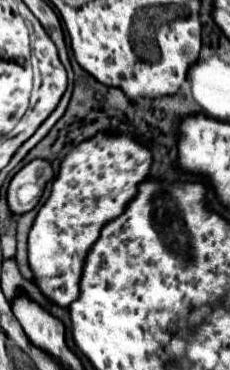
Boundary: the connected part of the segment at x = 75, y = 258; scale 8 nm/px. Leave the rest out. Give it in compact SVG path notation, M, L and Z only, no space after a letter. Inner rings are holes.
M100 133L88 141L82 141L66 155L60 165L60 173L52 185L50 199L38 211L28 237L28 265L34 273L34 283L50 303L56 303L58 307L68 307L72 301L78 299L80 275L88 249L100 237L102 225L124 213L126 205L138 191L138 183L148 177L150 167L152 151L132 139L132 135L128 133Z

